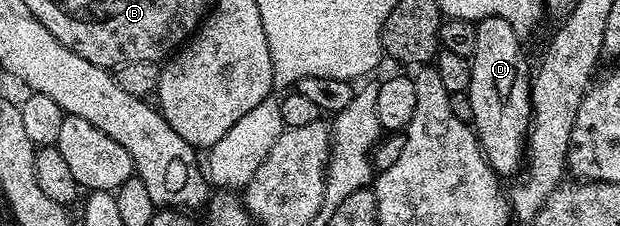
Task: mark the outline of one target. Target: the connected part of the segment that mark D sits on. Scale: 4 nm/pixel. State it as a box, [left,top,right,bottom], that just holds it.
[467,17,532,177]

